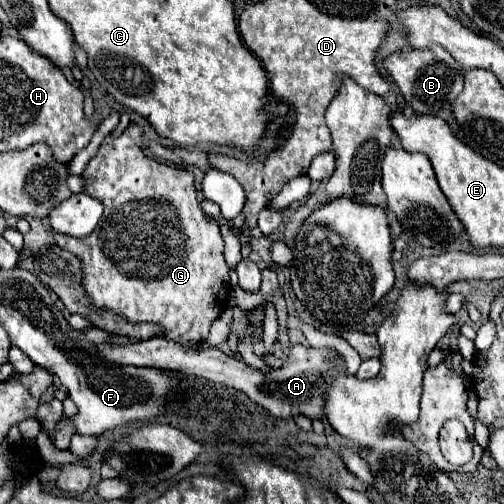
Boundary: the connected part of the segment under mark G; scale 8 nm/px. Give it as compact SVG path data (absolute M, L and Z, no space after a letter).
M131 123L119 137L111 137L107 135L97 151L97 155L89 161L85 173L83 173L83 179L85 179L85 193L99 199L103 205L105 205L105 213L97 225L97 229L83 237L83 239L77 239L77 237L71 237L71 235L59 235L55 233L55 241L61 249L65 251L71 251L73 255L79 257L81 261L81 267L83 267L83 287L85 287L85 293L87 297L91 299L91 303L97 307L97 309L107 309L107 311L113 311L117 313L119 317L127 319L129 323L155 323L161 327L161 337L165 339L171 339L171 341L177 341L185 347L191 347L191 345L197 345L197 343L203 343L209 335L209 327L211 323L229 307L229 293L231 293L231 283L229 283L229 265L225 263L225 257L223 257L223 239L221 239L221 233L219 233L219 225L215 219L207 217L199 203L197 203L197 189L195 189L195 175L185 169L185 167L173 167L173 165L167 165L167 163L161 163L149 155L145 155L145 141L143 141L143 129L137 125L137 123Z

